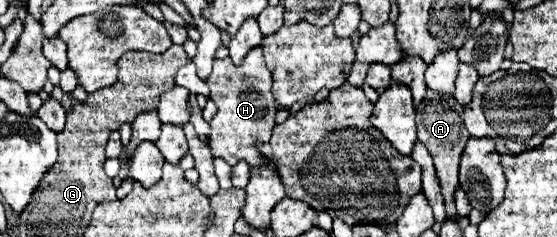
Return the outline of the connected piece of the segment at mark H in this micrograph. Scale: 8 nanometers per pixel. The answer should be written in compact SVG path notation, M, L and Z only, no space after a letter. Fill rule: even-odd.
M259 46L253 48L241 66L235 66L229 60L229 56L223 60L215 60L207 86L211 90L211 100L219 108L215 118L209 122L211 124L209 148L213 156L223 158L231 166L235 166L239 160L245 160L253 168L267 164L265 156L257 150L257 144L271 140L277 104L271 94L271 72L265 66L261 48Z

